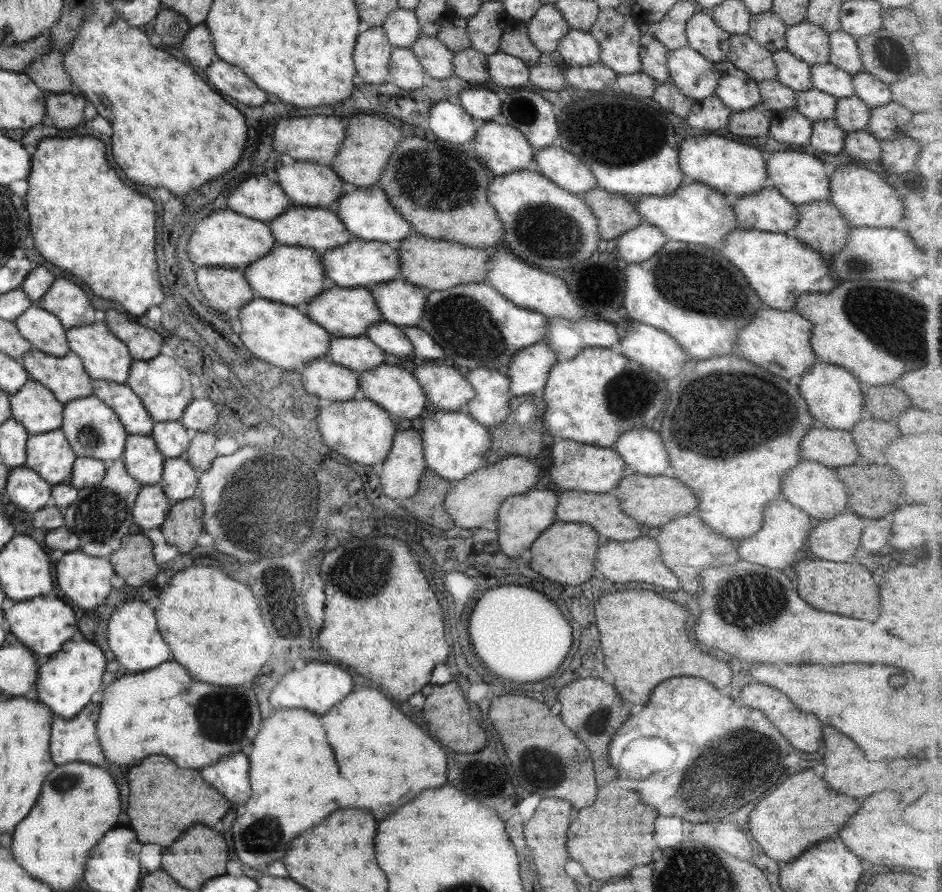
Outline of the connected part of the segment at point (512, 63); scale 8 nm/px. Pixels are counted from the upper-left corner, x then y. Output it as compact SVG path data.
M501 51L486 55L488 77L501 87L528 87L528 66Z

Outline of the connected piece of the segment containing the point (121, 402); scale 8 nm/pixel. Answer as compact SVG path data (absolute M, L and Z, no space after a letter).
M92 380L91 392L117 415L126 433L150 434L154 422L126 383Z

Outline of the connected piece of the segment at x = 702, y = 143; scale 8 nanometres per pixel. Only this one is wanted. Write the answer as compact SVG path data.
M713 135L713 136L697 136L697 138L680 138L679 140L679 157L677 157L677 160L679 160L679 170L682 172L683 177L687 181L697 181L703 184L706 184L709 188L712 188L713 190L716 190L719 192L719 194L724 195L724 197L728 200L729 203L734 202L736 197L740 197L743 195L751 195L759 189L762 189L763 187L768 185L767 181L767 170L765 170L765 157L763 157L763 153L766 153L766 149L757 149L753 146L748 146L745 144L737 143L735 141L732 141L730 139L727 139L726 137L722 137L719 135Z

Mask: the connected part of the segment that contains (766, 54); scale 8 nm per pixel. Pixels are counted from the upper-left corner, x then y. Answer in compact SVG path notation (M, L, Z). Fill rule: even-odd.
M746 34L730 35L728 41L729 52L726 60L733 66L757 83L762 80L775 80L776 68L770 51Z

